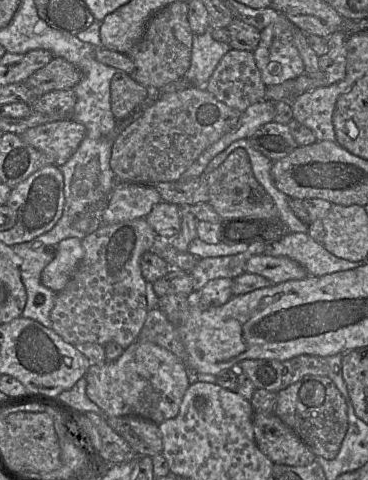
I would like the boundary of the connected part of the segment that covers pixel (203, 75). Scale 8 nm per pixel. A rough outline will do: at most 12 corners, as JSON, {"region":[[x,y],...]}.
{"region":[[211,29],[194,34],[191,64],[184,77],[205,87],[230,44]]}

